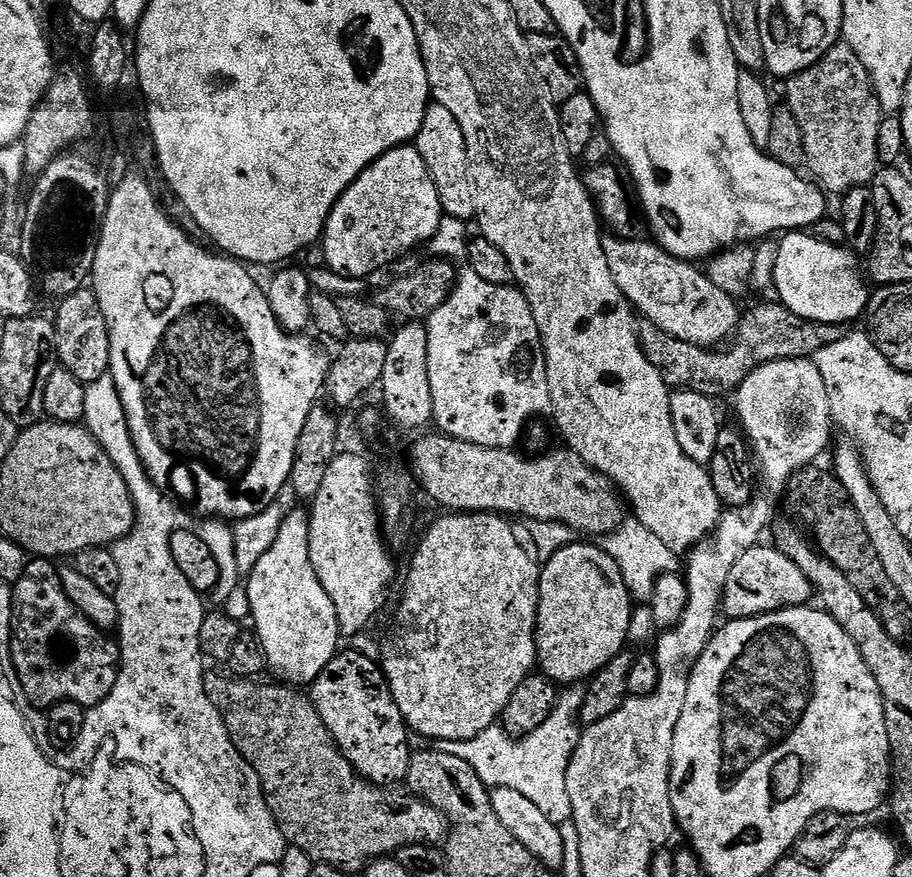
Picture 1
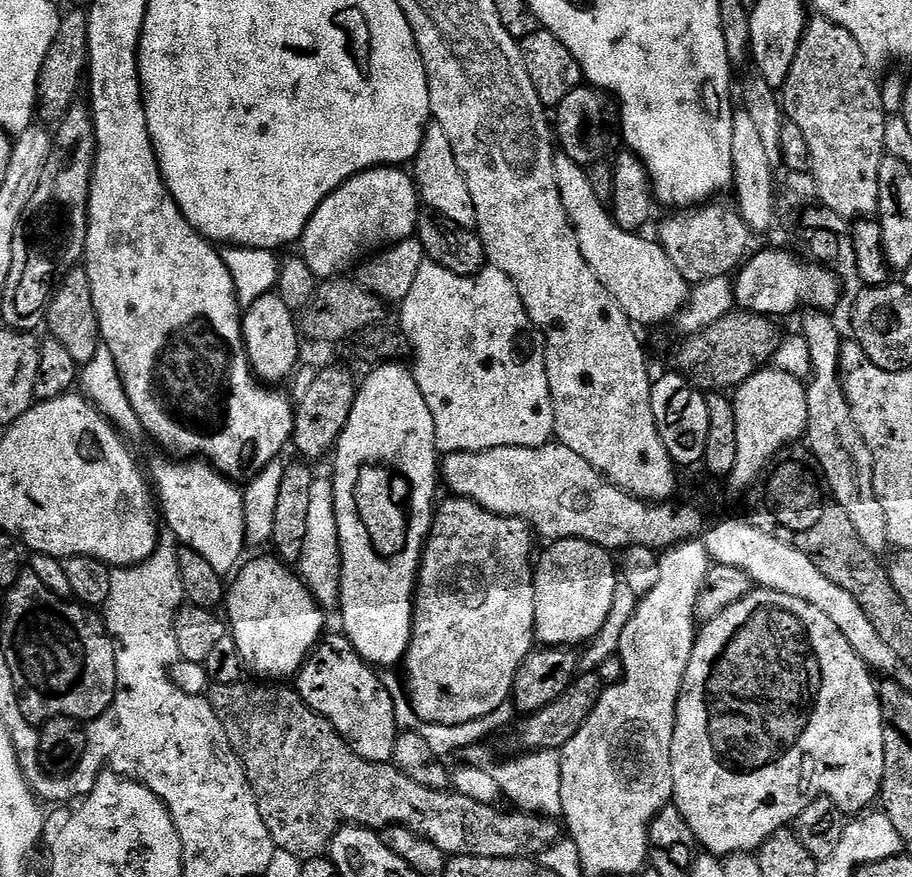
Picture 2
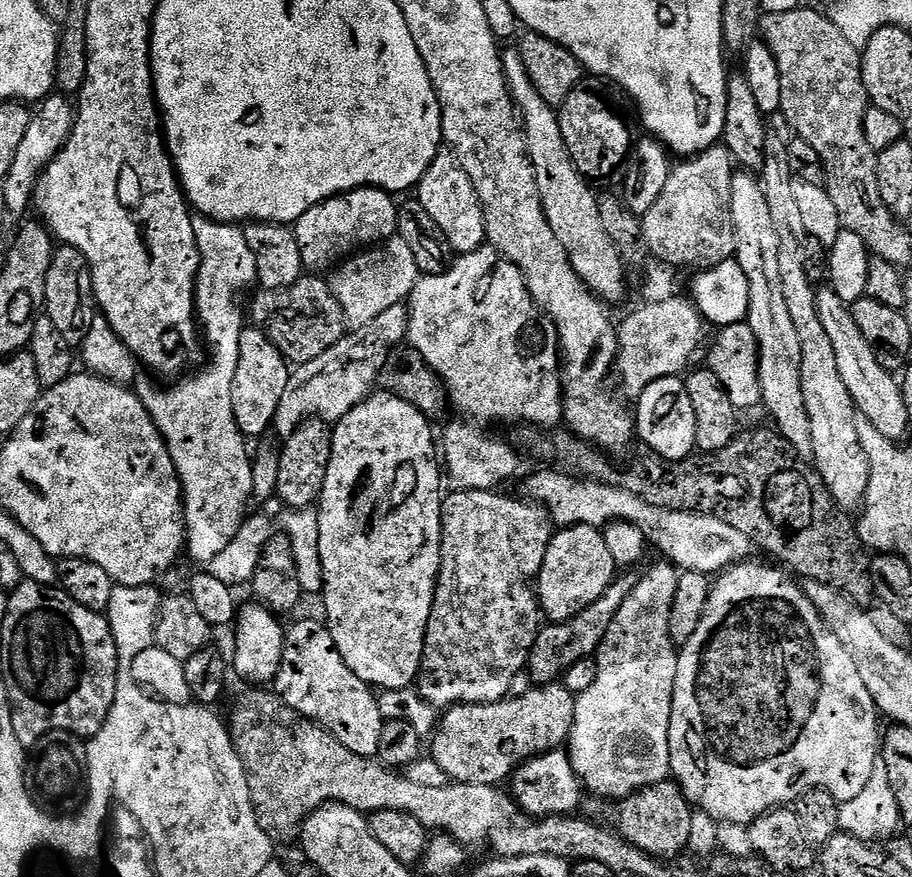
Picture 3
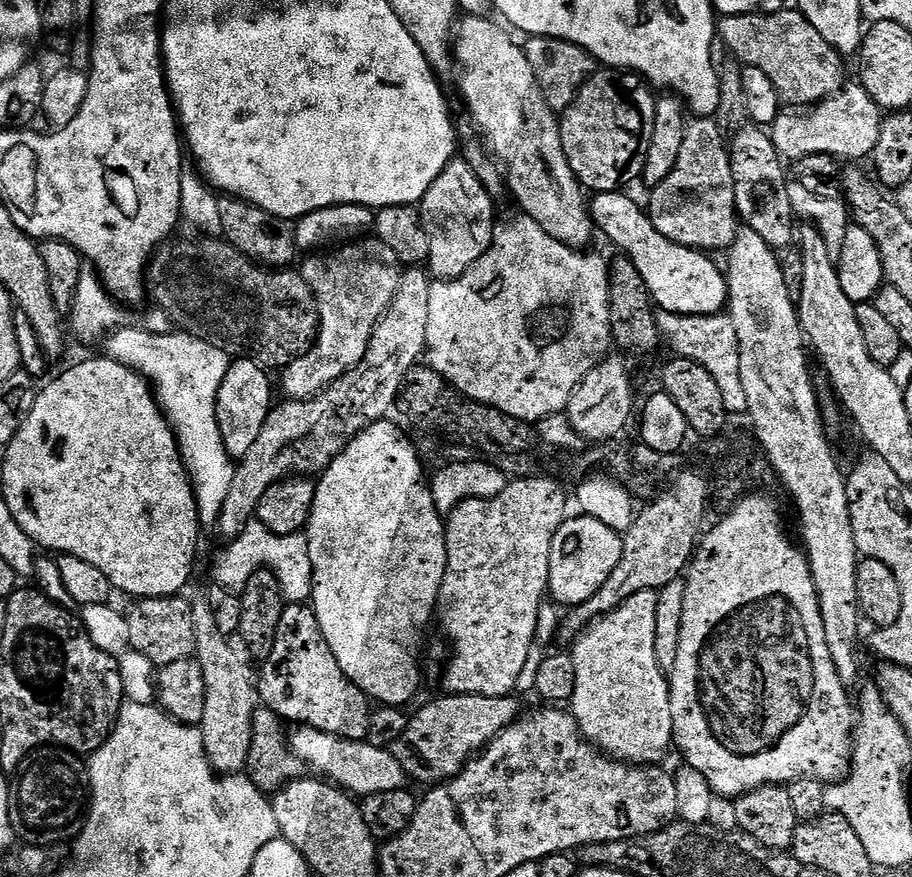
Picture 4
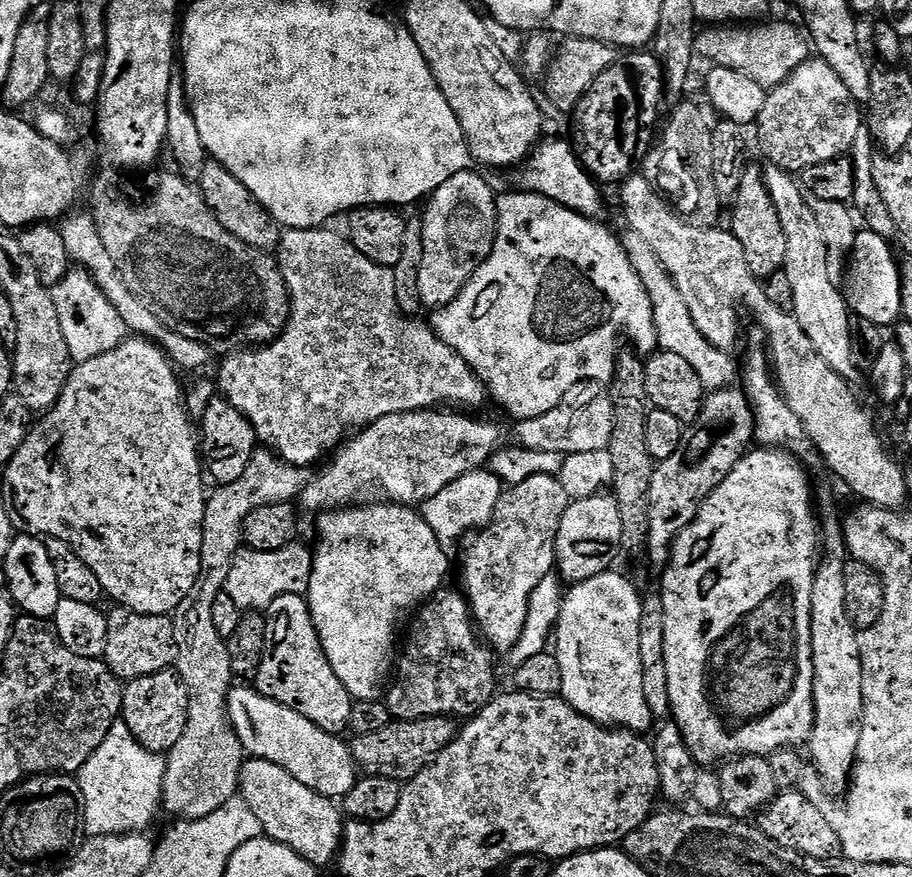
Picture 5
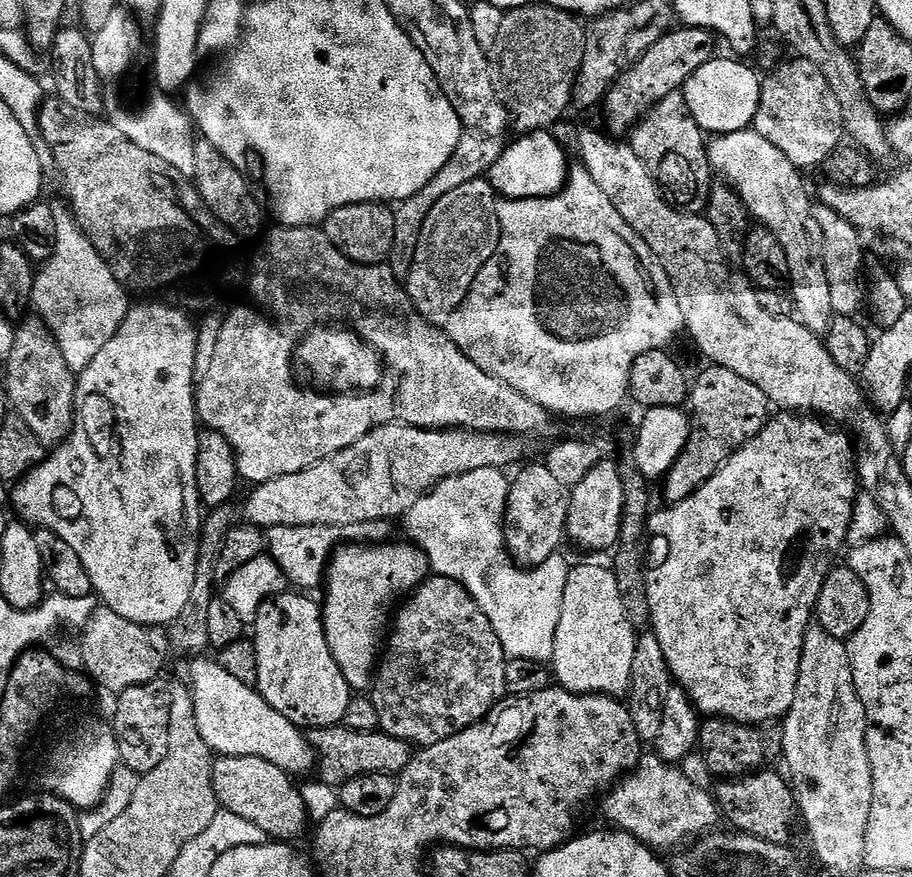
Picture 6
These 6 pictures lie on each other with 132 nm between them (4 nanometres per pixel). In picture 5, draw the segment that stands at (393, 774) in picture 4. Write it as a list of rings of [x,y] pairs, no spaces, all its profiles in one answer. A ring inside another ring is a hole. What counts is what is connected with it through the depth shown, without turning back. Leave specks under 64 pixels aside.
[[[236,686],[228,693],[228,720],[249,757],[282,766],[282,770],[294,774],[302,786],[310,786],[310,790],[329,798],[343,798],[355,786],[358,765],[351,747],[343,744],[339,735],[314,726],[314,722],[298,714],[298,710],[290,710],[290,706],[282,706],[282,702],[266,698],[255,687],[242,687],[246,688]]]

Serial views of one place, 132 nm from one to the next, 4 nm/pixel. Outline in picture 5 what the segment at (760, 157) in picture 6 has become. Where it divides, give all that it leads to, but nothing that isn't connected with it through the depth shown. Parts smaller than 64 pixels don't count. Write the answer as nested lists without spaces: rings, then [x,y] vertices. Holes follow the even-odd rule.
[[[768,166],[763,169],[764,181],[770,190],[770,198],[782,218],[782,230],[786,230],[788,260],[782,271],[794,285],[794,315],[797,322],[806,330],[806,338],[814,342],[814,350],[822,354],[822,359],[849,382],[856,382],[862,376],[860,367],[854,360],[854,349],[850,344],[850,311],[841,285],[830,278],[828,247],[818,227],[818,218],[810,210],[801,185],[781,168]]]

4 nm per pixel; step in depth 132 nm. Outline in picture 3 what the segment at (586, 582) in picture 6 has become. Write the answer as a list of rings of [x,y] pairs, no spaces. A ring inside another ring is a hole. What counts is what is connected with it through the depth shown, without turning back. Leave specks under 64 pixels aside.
[[[659,562],[637,579],[630,598],[622,602],[606,638],[596,651],[598,676],[591,687],[577,695],[574,726],[568,736],[566,751],[572,760],[581,785],[604,800],[619,802],[635,792],[665,783],[672,776],[670,766],[670,714],[674,698],[674,678],[678,674],[678,648],[670,638],[670,606],[674,590],[678,590],[678,569],[675,564]]]

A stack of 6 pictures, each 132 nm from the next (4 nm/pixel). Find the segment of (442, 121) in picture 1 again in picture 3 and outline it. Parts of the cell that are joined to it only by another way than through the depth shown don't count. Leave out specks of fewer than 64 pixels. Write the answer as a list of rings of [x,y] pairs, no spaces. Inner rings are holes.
[[[442,150],[438,153],[426,174],[422,174],[414,195],[438,231],[448,239],[448,247],[453,253],[477,252],[485,247],[484,206],[474,190],[474,182],[470,182],[453,152]]]

